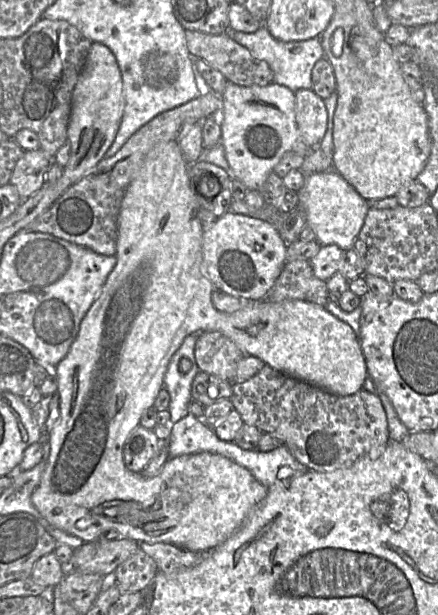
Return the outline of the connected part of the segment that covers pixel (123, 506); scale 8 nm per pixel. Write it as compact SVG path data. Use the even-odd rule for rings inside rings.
M176 140L159 143L147 153L142 166L127 187L121 203L117 220L118 236L115 254L117 262L115 267L108 275L100 294L83 317L77 337L67 355L55 366L60 416L49 433L44 434L48 435L50 455L40 483L32 494L32 503L52 526L80 538L84 543L102 537L108 539L127 538L137 543L168 543L194 552L209 552L228 540L243 525L251 510L267 496L268 488L260 483L250 470L227 457L210 452L169 458L161 472L153 478L145 478L141 473L132 472L126 467L123 459L125 443L132 431L139 426L143 413L154 406L155 399L163 387L164 376L170 359L179 349L186 336L206 331L218 331L231 339L244 355L258 357L265 364L283 374L337 396L349 396L358 392L363 388L364 381L368 376L360 341L353 329L328 312L323 306L302 300L285 300L274 303L264 299L248 301L234 313L221 312L213 306L212 294L215 287L205 276L203 269L202 239L204 228L198 217L200 204L191 187L188 169L189 164Z

